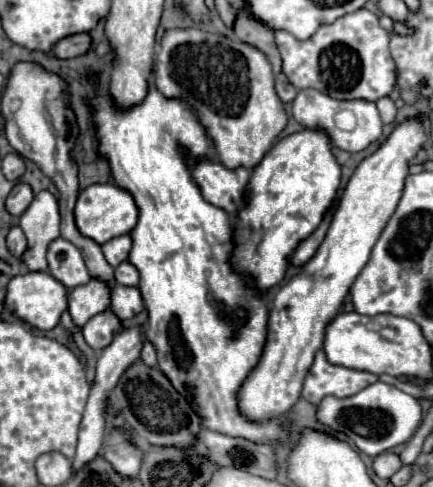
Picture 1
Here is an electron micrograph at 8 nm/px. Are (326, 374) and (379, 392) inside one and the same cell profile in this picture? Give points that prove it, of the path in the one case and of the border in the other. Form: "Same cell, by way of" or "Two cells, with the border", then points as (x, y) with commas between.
Two cells, with the border (317, 406), (327, 395), (334, 395), (340, 398), (351, 397), (351, 395), (356, 395), (359, 391), (372, 385), (380, 378)

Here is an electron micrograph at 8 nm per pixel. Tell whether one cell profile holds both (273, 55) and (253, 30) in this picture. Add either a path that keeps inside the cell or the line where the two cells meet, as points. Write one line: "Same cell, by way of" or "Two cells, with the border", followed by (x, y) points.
Same cell, by way of (262, 43)

